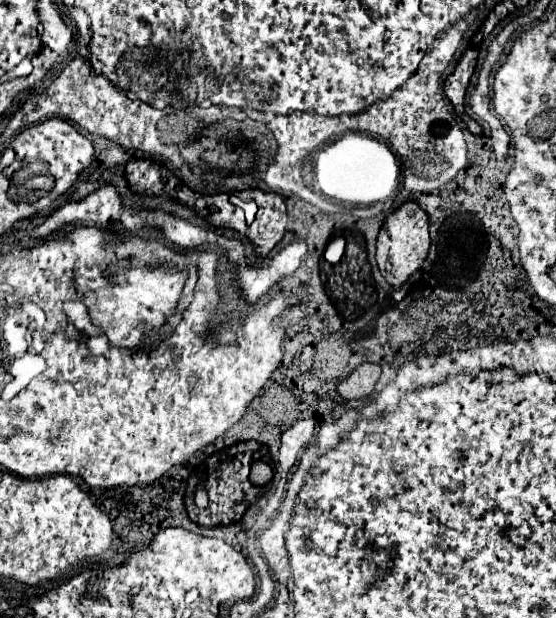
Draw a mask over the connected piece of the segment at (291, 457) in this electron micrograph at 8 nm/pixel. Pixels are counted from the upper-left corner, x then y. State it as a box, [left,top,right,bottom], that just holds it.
[279,419,315,471]

